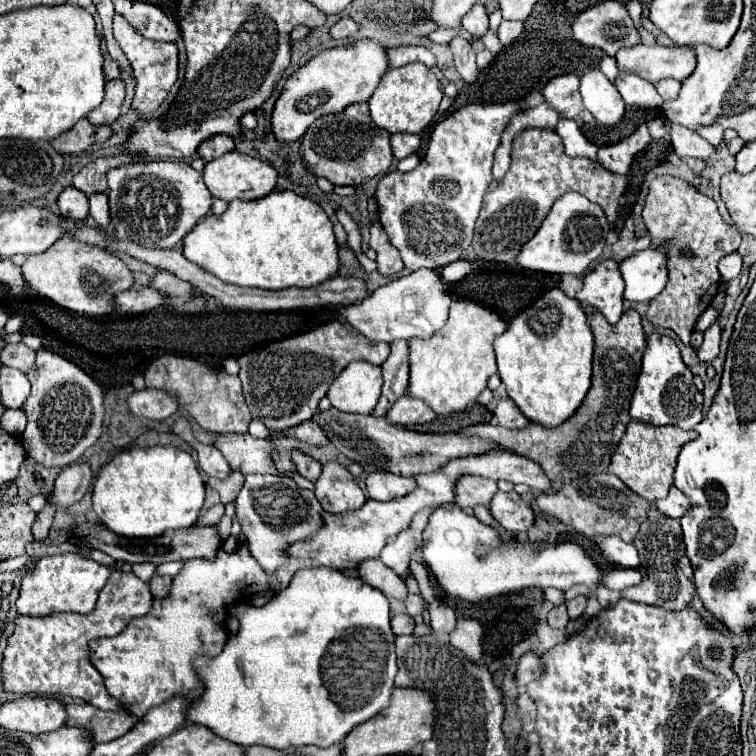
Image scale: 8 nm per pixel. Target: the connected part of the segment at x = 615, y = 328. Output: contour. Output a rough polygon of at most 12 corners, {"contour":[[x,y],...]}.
{"contour":[[594,311],[592,387],[558,427],[458,433],[536,461],[554,483],[604,473],[630,423],[646,335]]}

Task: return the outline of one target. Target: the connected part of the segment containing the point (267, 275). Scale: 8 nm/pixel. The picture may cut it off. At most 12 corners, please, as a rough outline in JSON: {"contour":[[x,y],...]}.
{"contour":[[294,191],[232,201],[184,237],[224,283],[314,287],[338,273],[324,209]]}

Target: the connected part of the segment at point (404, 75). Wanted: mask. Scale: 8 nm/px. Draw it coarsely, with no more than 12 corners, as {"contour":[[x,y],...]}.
{"contour":[[422,63],[388,69],[368,105],[388,133],[421,134],[442,91]]}

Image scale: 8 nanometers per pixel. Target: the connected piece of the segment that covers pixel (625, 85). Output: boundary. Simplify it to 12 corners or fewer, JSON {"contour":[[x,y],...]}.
{"contour":[[634,73],[614,81],[626,105],[660,107],[654,85]]}

